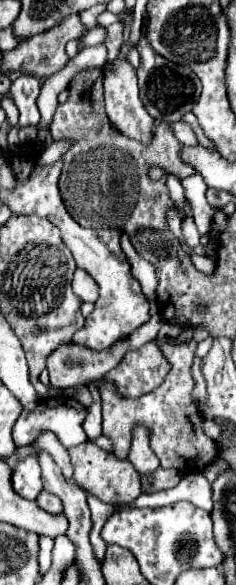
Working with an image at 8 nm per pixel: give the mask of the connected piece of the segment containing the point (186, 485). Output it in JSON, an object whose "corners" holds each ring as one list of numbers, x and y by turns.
{"corners":[[202,473,196,475,186,475,176,487,158,491,158,493,142,493,136,497,130,507,132,509,142,509,142,507,162,507,178,501,188,501,196,507,202,507,206,511,212,511,212,499,210,499,210,483]]}

